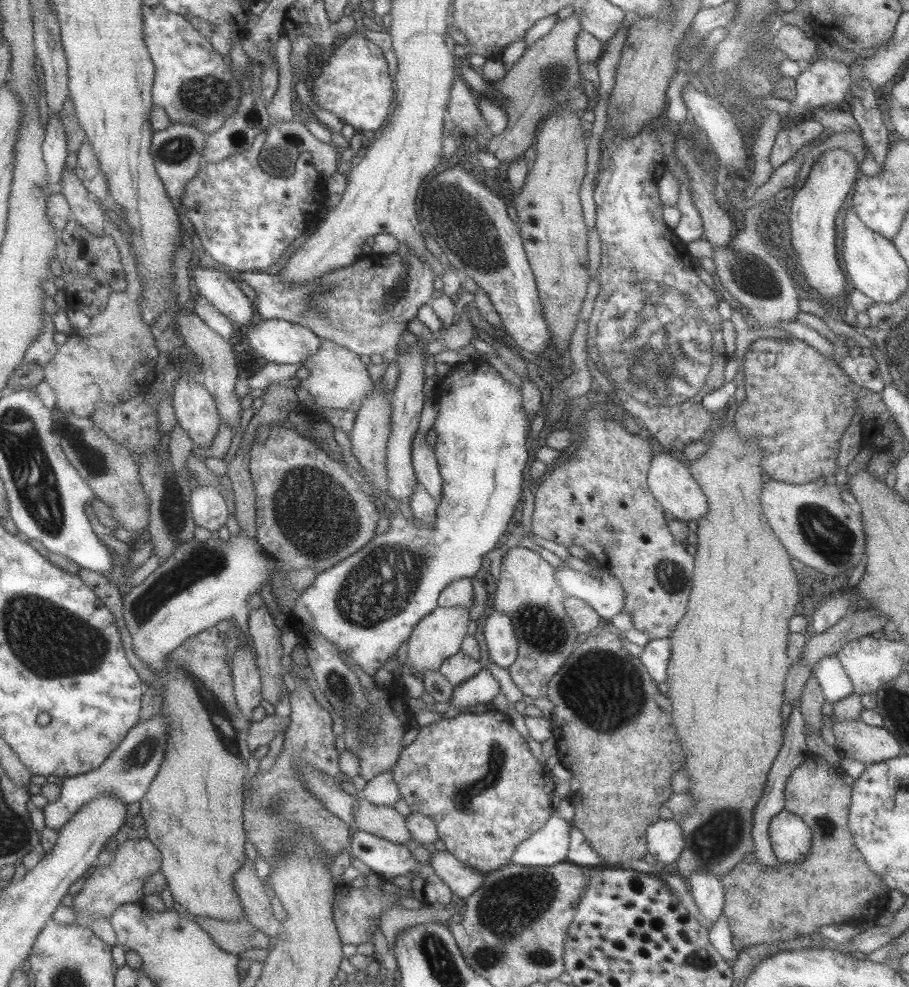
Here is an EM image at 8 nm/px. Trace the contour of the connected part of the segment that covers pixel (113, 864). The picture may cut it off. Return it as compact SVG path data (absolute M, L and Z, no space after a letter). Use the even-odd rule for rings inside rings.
M127 840L112 846L113 859L91 872L85 884L73 897L75 924L91 928L91 919L95 917L110 918L118 905L141 903L144 896L142 886L148 876L160 870L161 855L159 849L149 840Z

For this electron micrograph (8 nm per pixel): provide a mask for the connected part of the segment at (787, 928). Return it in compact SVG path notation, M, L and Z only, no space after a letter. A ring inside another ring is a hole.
M805 753L805 760L796 770L791 771L783 786L784 809L796 814L809 828L811 847L809 853L797 863L779 863L777 867L767 867L752 860L749 863L737 862L727 874L720 877L724 888L725 916L730 931L739 940L741 946L755 944L773 944L795 940L797 936L815 936L821 926L827 924L850 924L856 922L872 922L879 914L887 910L888 888L883 880L869 870L862 854L857 850L848 828L848 812L852 786L845 784L841 768L833 768L825 759L813 753ZM769 900L779 906L779 910L787 912L769 912Z

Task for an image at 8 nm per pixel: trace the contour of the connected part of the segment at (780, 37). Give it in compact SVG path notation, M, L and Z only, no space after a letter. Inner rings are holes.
M784 24L773 37L773 44L785 54L789 60L814 60L821 55L813 37L807 37L799 27Z

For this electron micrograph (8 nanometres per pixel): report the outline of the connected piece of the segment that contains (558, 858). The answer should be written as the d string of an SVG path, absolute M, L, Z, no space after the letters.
M556 809L534 834L519 843L510 862L521 866L553 866L567 858L570 828Z

